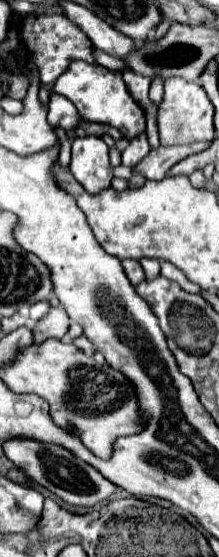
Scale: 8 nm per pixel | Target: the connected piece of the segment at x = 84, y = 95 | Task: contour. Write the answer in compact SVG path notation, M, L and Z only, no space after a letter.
M72 61L70 67L56 79L52 91L70 99L76 105L78 113L88 121L110 123L116 129L120 129L120 133L128 139L134 139L146 129L144 109L130 97L120 71L110 71L102 65L94 65L86 61Z

